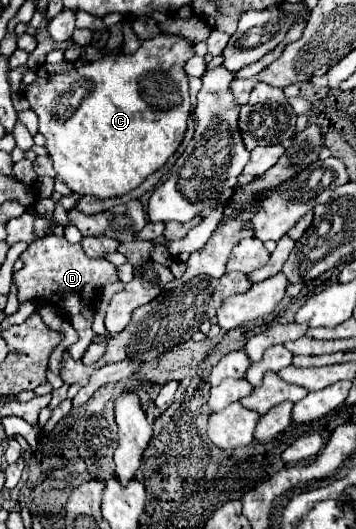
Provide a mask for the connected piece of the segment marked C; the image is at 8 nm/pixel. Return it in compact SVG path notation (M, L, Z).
M159 35L159 37L153 37L153 39L141 39L141 47L135 51L135 53L119 53L117 55L117 49L107 49L103 47L103 59L97 59L97 61L85 61L85 59L77 59L77 61L63 61L63 63L57 63L57 65L51 65L51 63L43 63L39 69L37 69L37 79L25 87L23 95L25 99L29 101L29 109L33 109L39 117L39 133L45 137L45 147L53 159L53 167L55 167L55 173L57 177L67 183L67 187L75 193L81 193L81 195L95 195L99 199L107 199L107 197L119 197L119 195L125 195L129 191L133 191L135 187L139 187L143 183L143 179L151 173L155 173L159 167L163 167L167 163L167 159L177 151L177 147L181 145L183 141L183 135L187 131L187 119L189 119L189 79L187 79L187 73L183 69L183 65L187 63L187 59L191 55L195 55L195 49L193 45L183 39L183 37L175 37L175 35Z

